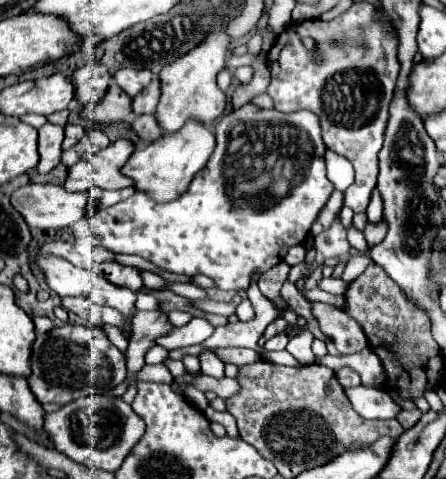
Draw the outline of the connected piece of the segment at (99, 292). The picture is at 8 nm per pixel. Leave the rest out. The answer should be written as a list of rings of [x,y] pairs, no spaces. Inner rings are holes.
[[[36,255],[36,261],[38,261],[38,265],[42,267],[42,271],[46,275],[48,287],[52,291],[56,291],[60,297],[88,297],[96,305],[108,305],[108,307],[118,309],[128,319],[134,317],[134,313],[136,313],[136,293],[132,289],[114,285],[114,283],[106,281],[104,277],[100,277],[96,273],[90,273],[86,269],[78,269],[78,267],[70,265],[68,261],[58,259],[58,257],[40,257],[40,255]]]

